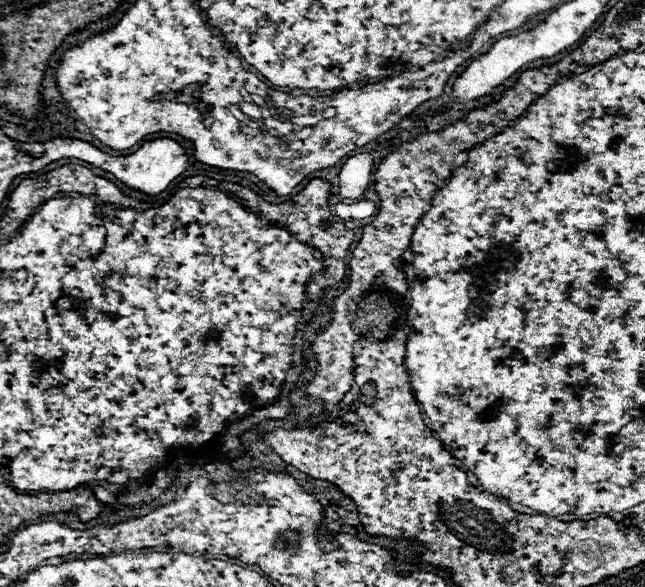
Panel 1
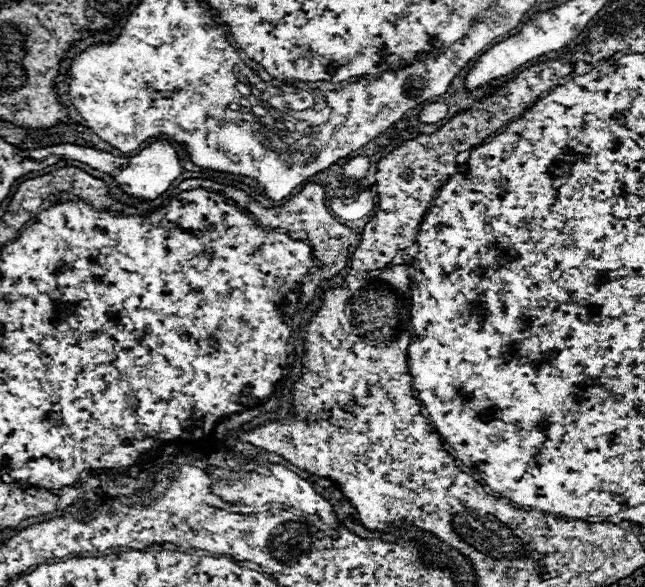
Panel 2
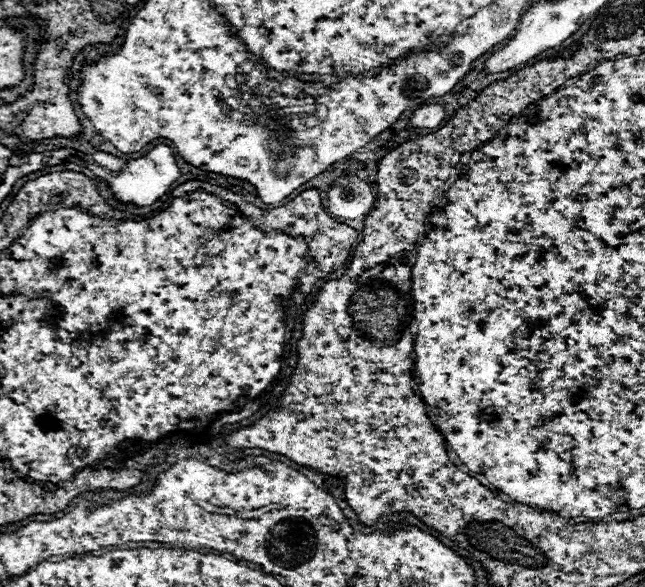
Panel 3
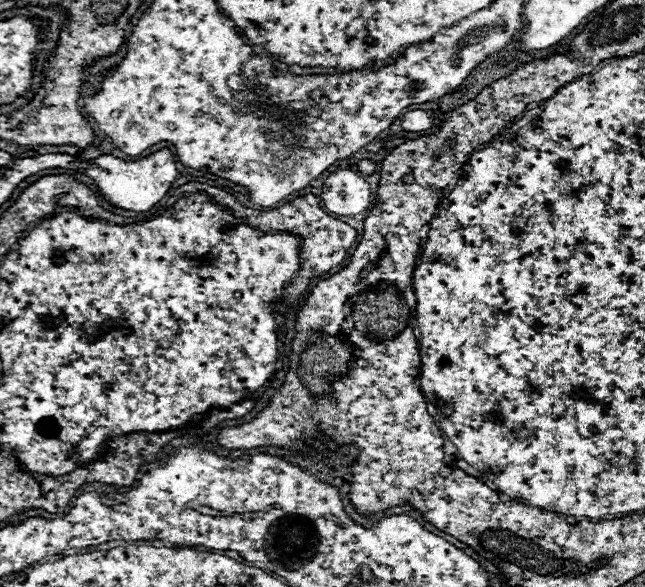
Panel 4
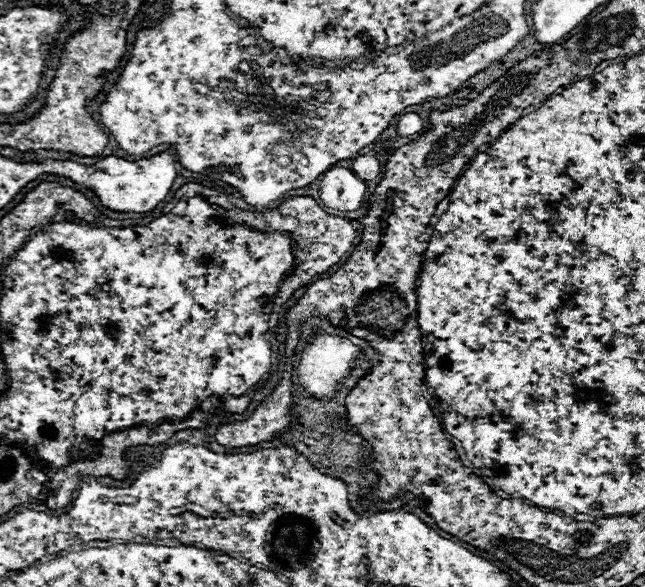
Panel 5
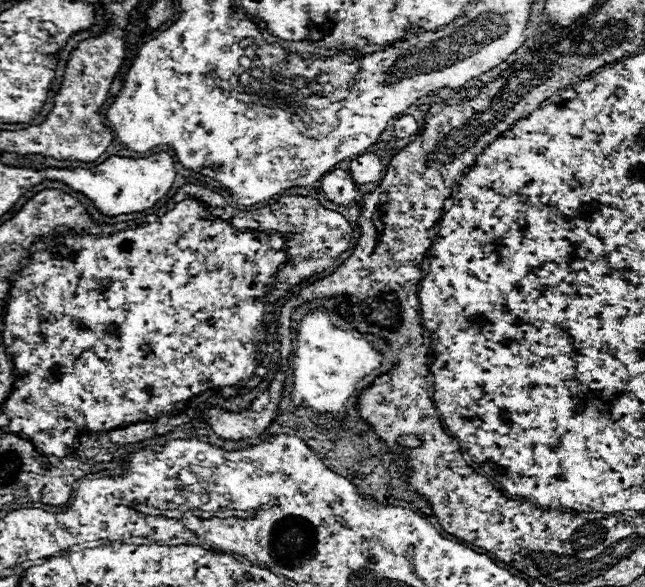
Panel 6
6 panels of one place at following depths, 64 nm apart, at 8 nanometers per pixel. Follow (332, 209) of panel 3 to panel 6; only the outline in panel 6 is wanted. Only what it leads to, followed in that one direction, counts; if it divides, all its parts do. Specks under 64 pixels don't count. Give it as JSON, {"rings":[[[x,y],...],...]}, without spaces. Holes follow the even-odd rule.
{"rings":[[[332,170],[322,178],[322,192],[326,194],[326,198],[334,204],[340,206],[348,206],[356,202],[356,194],[358,194],[358,184],[352,180],[352,176],[346,170]]]}

